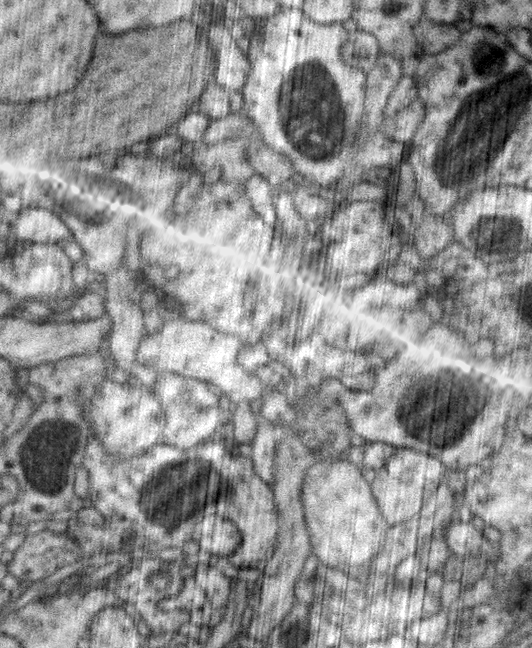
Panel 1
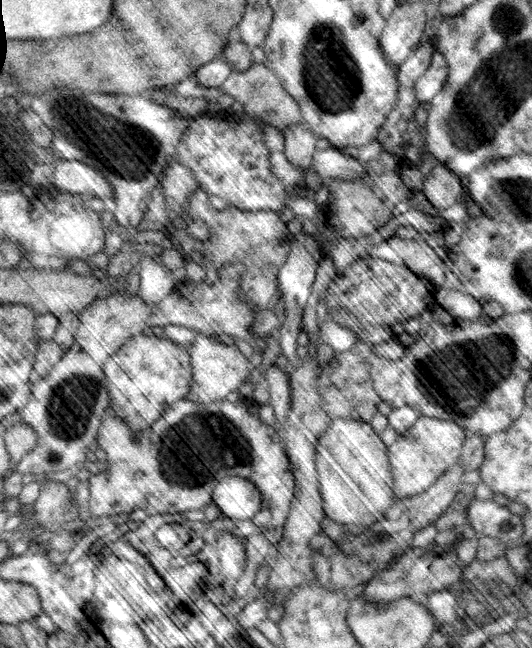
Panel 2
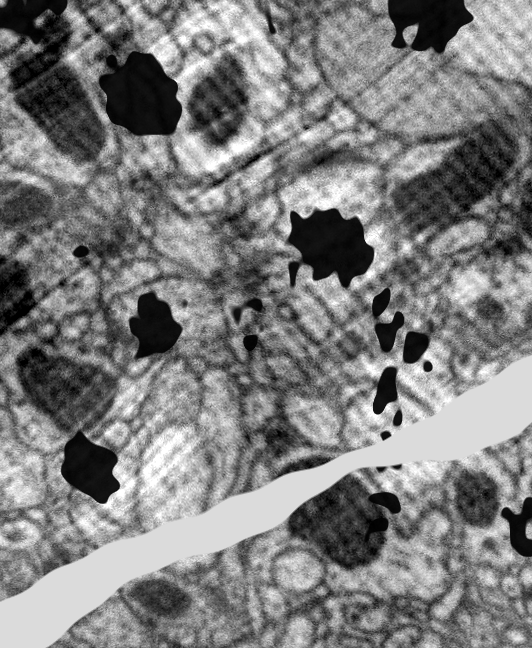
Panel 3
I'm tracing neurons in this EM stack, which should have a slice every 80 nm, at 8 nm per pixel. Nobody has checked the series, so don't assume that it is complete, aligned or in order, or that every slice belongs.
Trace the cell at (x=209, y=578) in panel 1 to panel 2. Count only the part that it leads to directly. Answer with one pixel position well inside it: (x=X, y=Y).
(x=232, y=552)

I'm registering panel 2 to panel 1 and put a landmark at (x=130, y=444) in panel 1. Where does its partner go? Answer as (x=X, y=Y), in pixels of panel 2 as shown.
(x=150, y=399)

